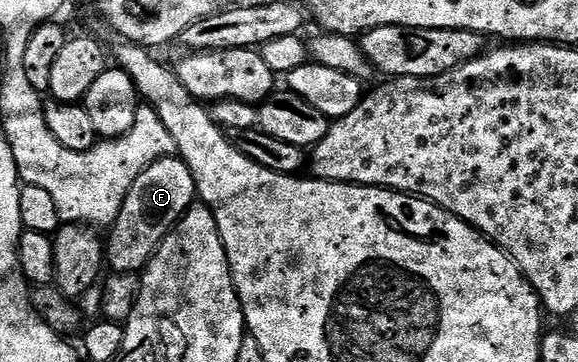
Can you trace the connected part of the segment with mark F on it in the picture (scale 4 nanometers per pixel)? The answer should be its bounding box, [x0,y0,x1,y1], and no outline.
[103,155,197,274]

